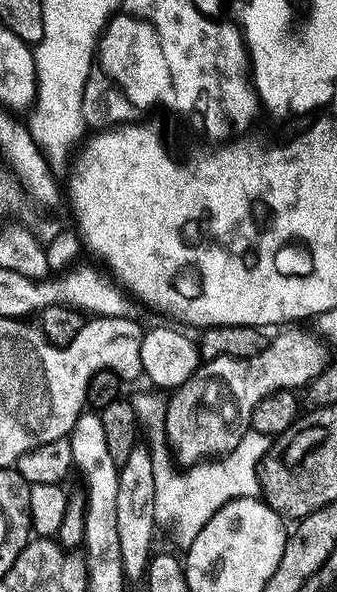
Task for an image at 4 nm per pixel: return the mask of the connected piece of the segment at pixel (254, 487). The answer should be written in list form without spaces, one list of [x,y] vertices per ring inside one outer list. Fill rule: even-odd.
[[[158,425],[146,427],[145,438],[150,443],[149,449],[153,460],[153,480],[155,481],[155,520],[160,527],[172,526],[175,529],[175,542],[180,548],[186,548],[197,540],[197,532],[205,528],[205,524],[225,504],[229,504],[235,498],[254,498],[261,490],[261,463],[272,449],[272,439],[268,435],[250,429],[241,440],[238,450],[231,454],[225,454],[221,458],[208,460],[194,466],[180,469],[173,461],[173,455],[161,438],[161,430]]]

